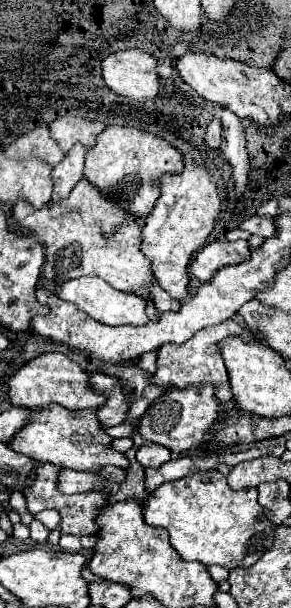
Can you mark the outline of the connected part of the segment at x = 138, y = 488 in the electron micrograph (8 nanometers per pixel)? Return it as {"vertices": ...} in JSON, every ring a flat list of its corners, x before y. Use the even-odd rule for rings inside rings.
{"vertices":[[133,433,131,437,133,437,135,445,133,445,133,449,129,449,129,451,125,453,125,457,131,457,129,469,127,469,127,477,125,477,125,481,119,485,117,493,111,497,111,503,125,501,125,499,137,499,137,501,145,503,145,497,149,495,147,489,145,489,145,471,143,471,143,467,139,465,139,461,135,459,135,453,137,453,137,449,145,443,145,439,139,437,139,433]]}

